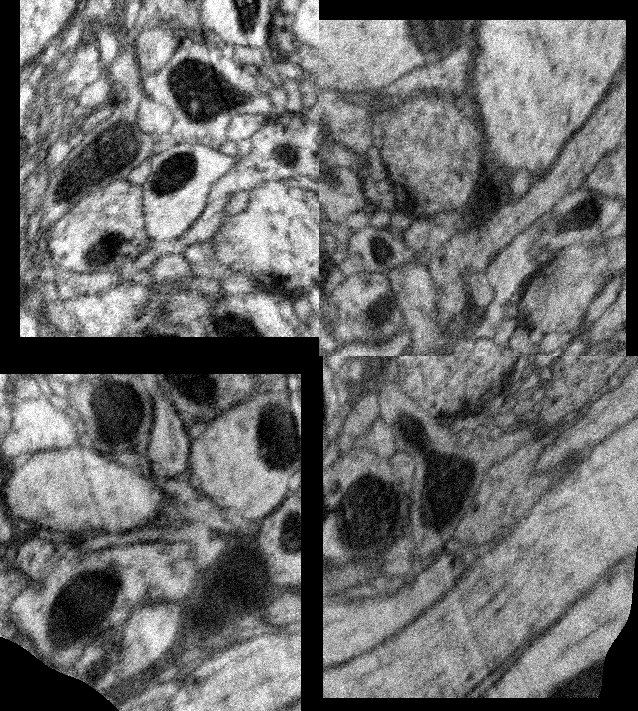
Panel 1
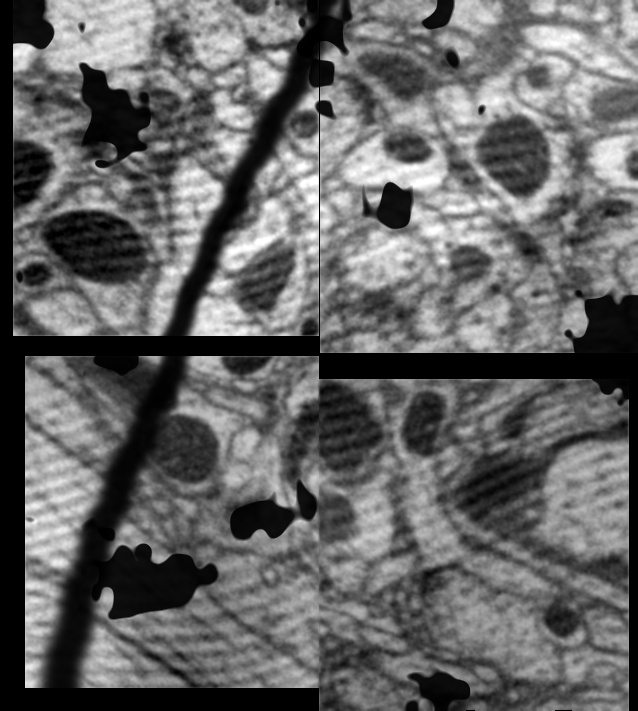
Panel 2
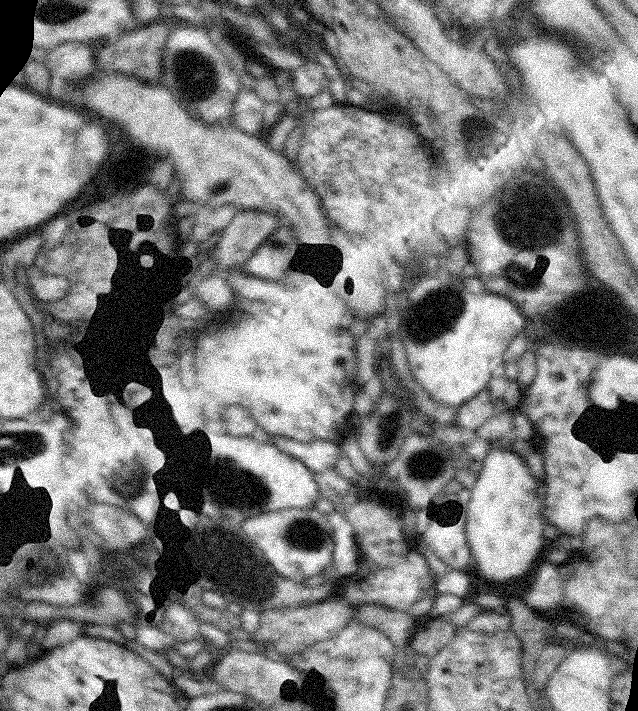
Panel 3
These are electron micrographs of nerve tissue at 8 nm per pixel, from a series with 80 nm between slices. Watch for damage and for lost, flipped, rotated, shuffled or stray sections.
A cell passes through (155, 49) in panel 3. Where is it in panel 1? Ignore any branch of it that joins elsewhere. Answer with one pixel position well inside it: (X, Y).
(620, 172)

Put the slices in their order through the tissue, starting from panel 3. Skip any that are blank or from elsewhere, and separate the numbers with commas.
3, 1, 2

